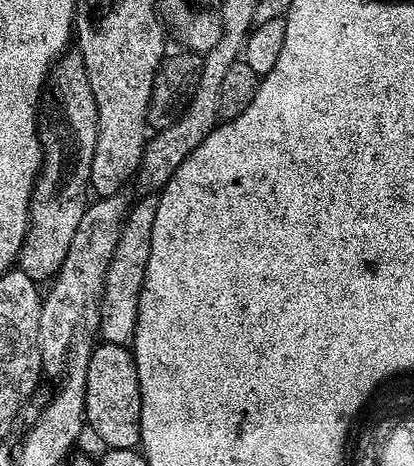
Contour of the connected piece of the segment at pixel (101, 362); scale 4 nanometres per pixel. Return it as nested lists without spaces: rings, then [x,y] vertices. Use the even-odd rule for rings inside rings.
[[[108,342],[96,345],[85,376],[85,422],[107,450],[134,450],[140,445],[142,403],[134,353],[126,346]]]

